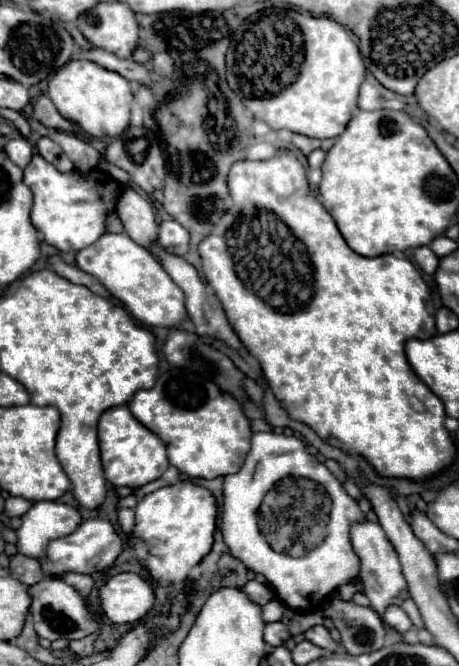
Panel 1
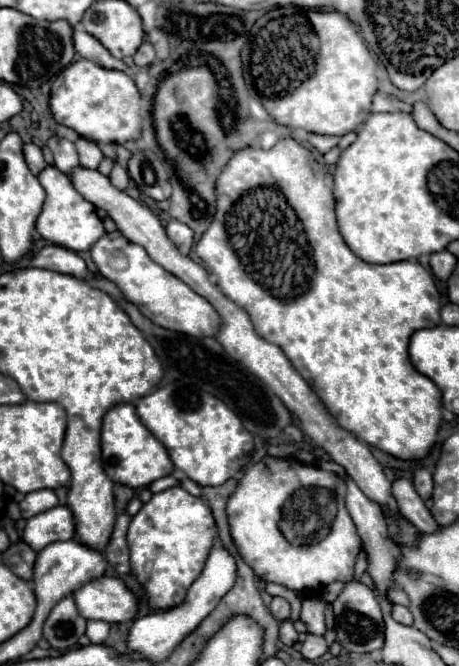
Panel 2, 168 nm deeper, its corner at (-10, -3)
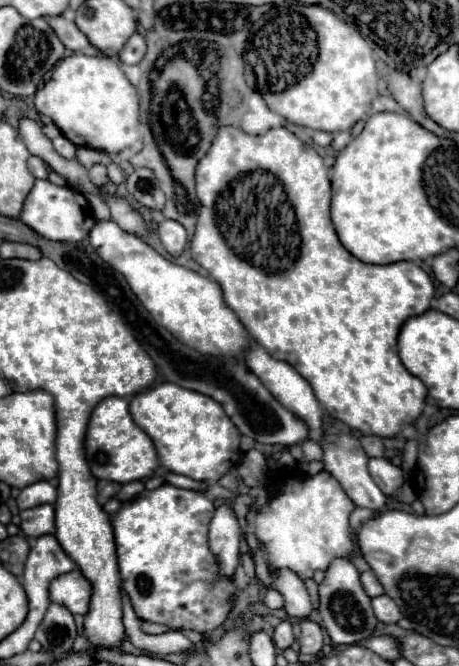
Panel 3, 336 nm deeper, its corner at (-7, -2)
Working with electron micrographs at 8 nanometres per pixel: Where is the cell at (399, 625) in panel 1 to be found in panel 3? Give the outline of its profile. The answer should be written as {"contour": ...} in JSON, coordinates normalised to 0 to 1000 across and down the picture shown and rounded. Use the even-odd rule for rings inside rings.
{"contour":[[[839,892],[808,898],[808,910],[813,910],[817,928],[821,928],[826,934],[861,937],[861,934],[874,928],[874,919],[869,919],[865,907],[861,907],[847,895],[839,895]]]}

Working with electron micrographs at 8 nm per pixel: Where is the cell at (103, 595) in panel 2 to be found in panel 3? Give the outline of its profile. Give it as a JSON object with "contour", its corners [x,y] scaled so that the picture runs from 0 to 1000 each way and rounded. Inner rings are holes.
{"contour":[[[155,856],[107,877],[107,898],[120,907],[137,907],[159,922],[185,922],[198,901],[198,877],[172,856]]]}

